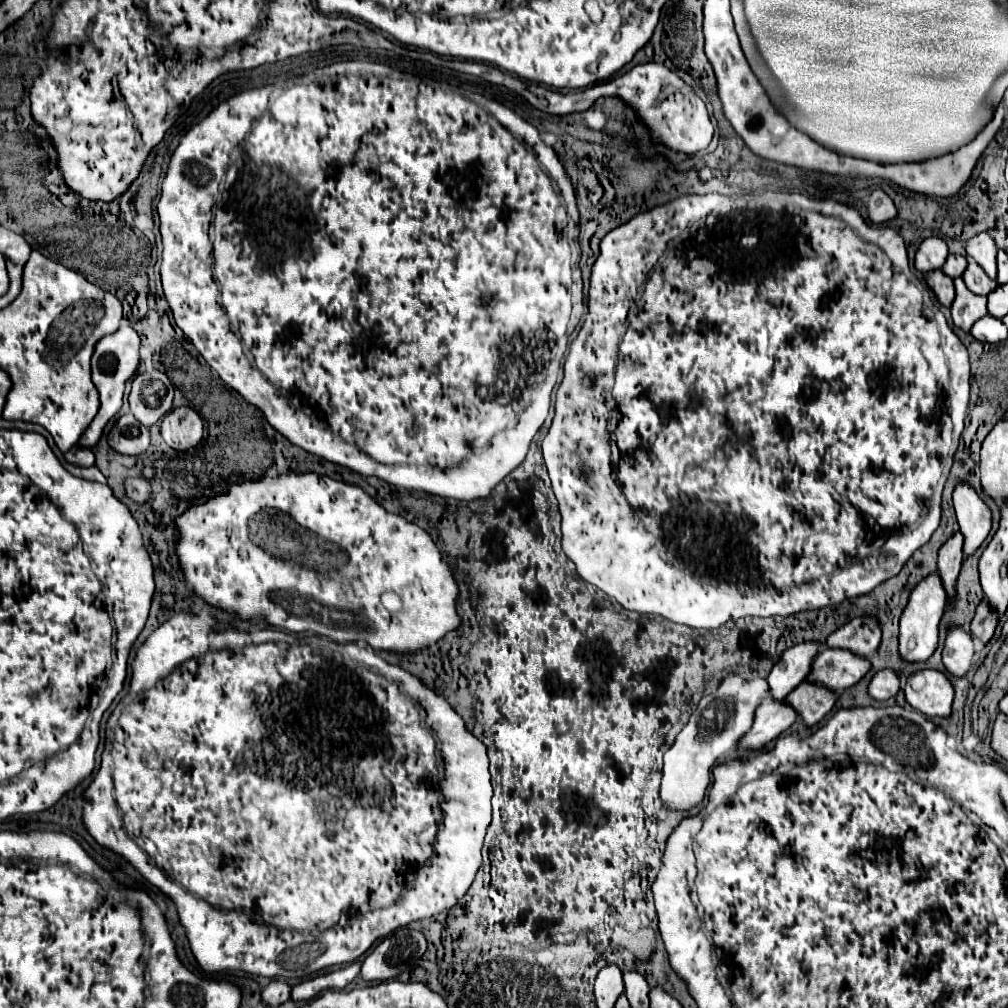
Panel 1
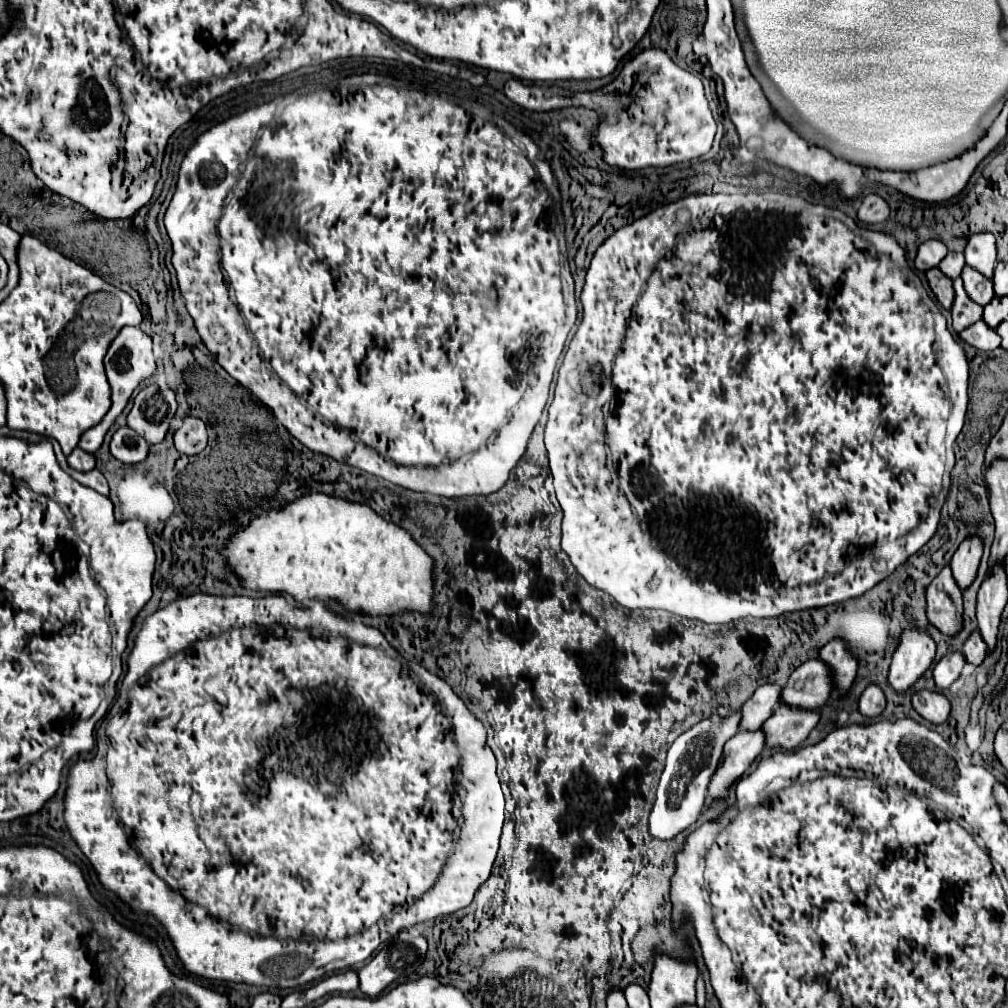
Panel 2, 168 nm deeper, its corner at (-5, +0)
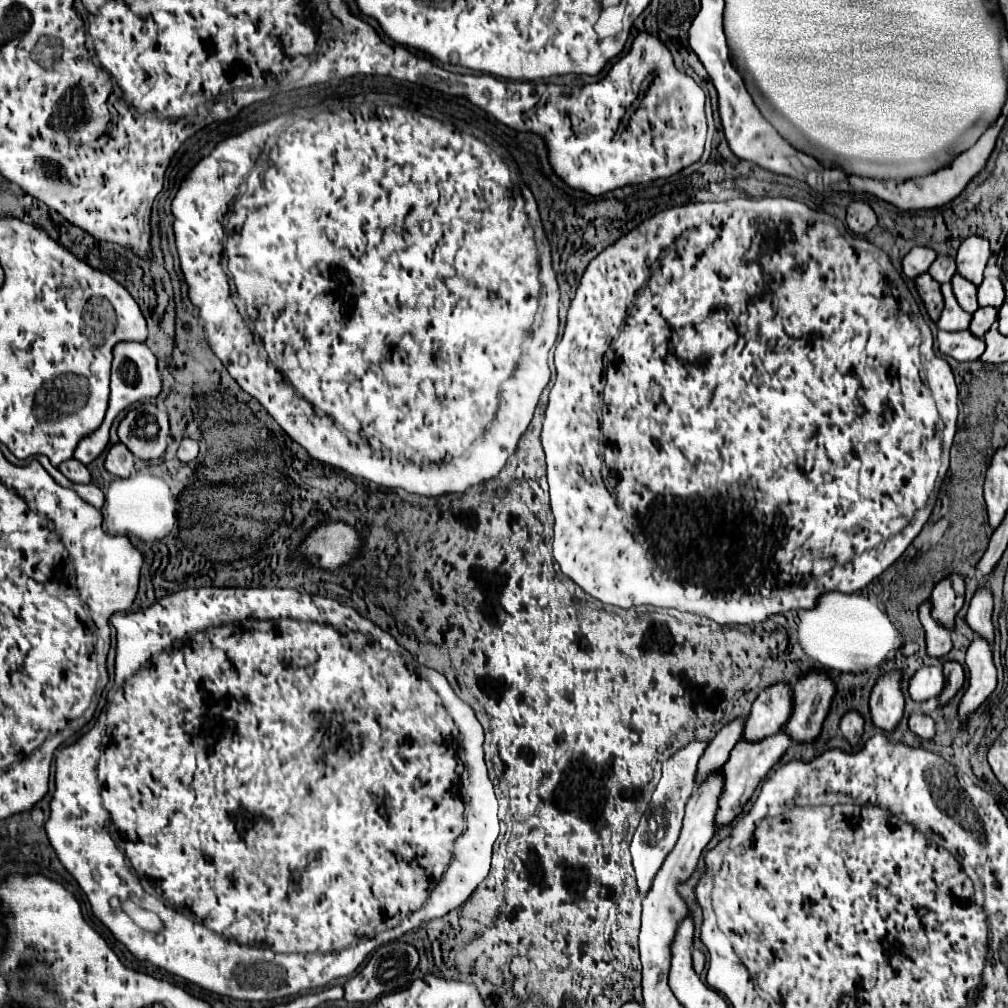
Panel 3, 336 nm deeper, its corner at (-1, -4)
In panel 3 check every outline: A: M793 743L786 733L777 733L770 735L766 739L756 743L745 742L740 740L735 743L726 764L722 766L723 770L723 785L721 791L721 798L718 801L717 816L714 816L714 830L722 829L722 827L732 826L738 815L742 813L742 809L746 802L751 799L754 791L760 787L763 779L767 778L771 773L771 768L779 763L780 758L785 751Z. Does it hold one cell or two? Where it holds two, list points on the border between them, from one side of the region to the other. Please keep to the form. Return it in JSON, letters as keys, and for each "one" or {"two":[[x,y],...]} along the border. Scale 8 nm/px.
{"A":"one"}

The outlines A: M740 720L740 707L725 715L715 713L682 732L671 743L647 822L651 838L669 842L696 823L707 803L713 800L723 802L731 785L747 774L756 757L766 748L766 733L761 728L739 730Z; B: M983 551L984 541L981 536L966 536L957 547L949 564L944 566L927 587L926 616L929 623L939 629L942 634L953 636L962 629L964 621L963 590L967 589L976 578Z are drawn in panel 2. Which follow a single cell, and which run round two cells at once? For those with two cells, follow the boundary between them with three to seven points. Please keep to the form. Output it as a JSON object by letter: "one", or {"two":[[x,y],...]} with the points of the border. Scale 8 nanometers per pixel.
{"A":{"two":[[739,730],[723,745],[721,756],[706,791],[707,802]]},"B":{"two":[[949,563],[953,579],[962,590]]}}

